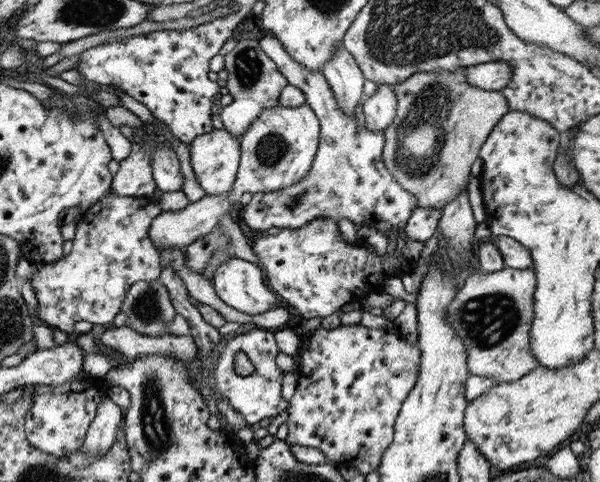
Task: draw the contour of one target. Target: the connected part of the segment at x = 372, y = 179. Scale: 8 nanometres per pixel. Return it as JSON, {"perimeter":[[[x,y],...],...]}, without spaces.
{"perimeter":[[[263,34],[257,41],[263,53],[283,74],[289,85],[303,92],[304,102],[317,116],[320,132],[318,146],[308,172],[297,182],[274,192],[259,192],[244,206],[236,221],[247,233],[265,233],[270,227],[297,229],[316,217],[328,217],[337,222],[346,217],[354,225],[373,227],[385,235],[389,246],[400,241],[394,231],[401,231],[416,208],[416,197],[405,191],[384,166],[382,149],[384,135],[381,130],[369,131],[364,126],[357,131],[355,116],[338,110],[333,92],[320,71],[307,71],[297,65],[284,47],[271,34]]]}

